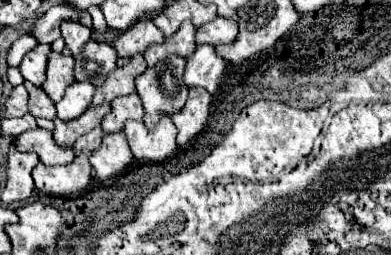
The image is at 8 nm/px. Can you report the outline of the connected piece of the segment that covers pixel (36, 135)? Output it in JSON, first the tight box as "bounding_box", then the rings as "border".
{"bounding_box":[16,128,74,166],"border":[[[34,128],[28,132],[22,132],[16,136],[16,148],[20,152],[36,152],[40,160],[48,166],[54,164],[66,164],[74,160],[72,150],[64,150],[64,146],[58,146],[48,130]]]}

